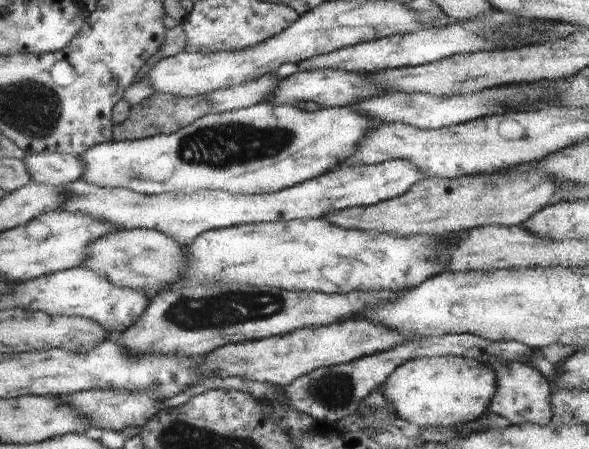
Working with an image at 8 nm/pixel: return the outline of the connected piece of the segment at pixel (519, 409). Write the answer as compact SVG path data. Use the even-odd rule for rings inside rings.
M491 361L497 380L497 392L489 404L491 412L509 420L511 425L547 425L551 420L552 406L549 406L549 384L547 379L534 367L521 361Z

